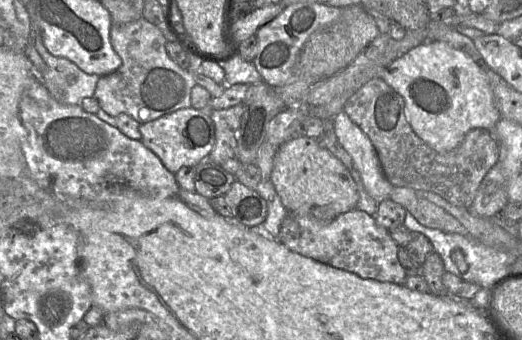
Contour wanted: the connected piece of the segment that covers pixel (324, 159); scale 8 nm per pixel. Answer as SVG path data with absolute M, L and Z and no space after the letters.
M294 137L282 144L277 149L270 180L288 213L312 216L324 224L356 209L359 200L350 171L314 138Z

